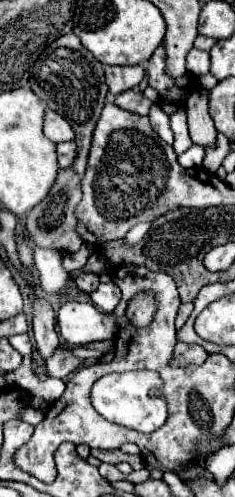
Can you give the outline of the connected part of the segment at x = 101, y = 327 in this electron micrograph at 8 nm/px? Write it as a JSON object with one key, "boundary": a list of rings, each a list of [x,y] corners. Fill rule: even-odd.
{"boundary":[[[65,300],[57,310],[57,328],[67,344],[83,346],[95,340],[113,340],[117,336],[117,322],[113,314],[99,312],[89,302]]]}

